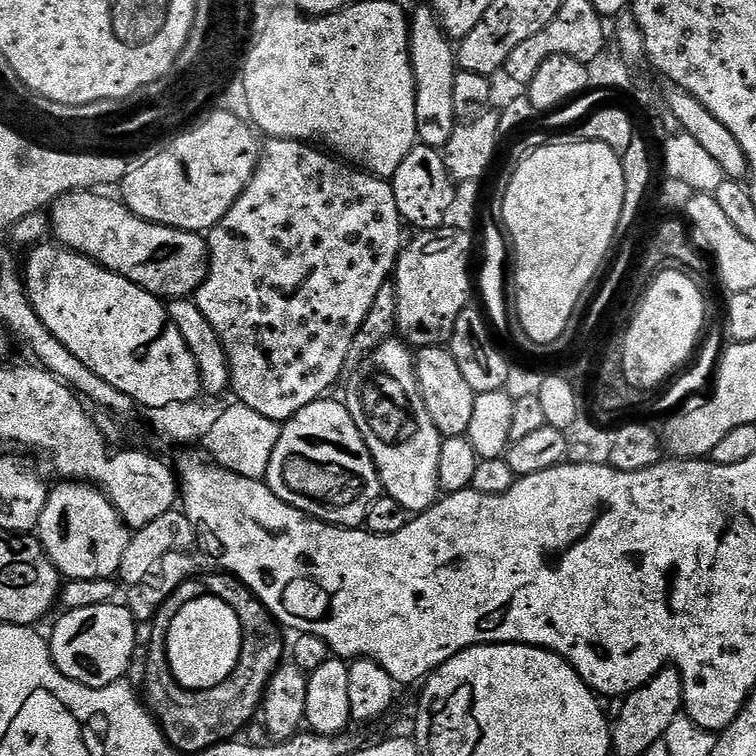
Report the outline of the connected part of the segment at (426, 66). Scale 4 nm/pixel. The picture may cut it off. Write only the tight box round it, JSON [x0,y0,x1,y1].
[410,6,458,150]

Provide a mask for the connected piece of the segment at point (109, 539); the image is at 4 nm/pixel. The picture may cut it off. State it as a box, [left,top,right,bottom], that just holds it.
[38,482,130,580]

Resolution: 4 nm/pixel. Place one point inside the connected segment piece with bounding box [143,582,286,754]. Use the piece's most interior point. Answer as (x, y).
(191, 721)

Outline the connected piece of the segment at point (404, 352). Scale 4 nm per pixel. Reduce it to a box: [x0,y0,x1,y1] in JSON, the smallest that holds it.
[346,338,442,514]

